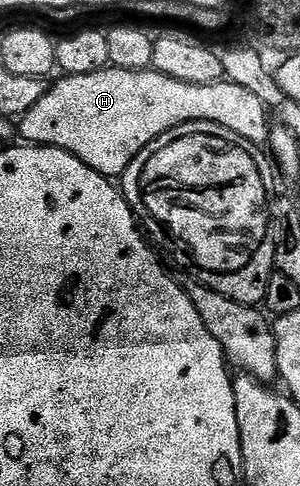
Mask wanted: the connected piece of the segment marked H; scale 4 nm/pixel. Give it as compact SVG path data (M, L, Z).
M107 68L84 76L67 74L59 79L32 104L27 114L21 115L21 141L60 148L111 180L121 179L128 164L132 164L152 140L189 122L215 122L232 132L242 130L244 140L252 144L267 145L258 138L258 106L262 101L235 82L223 80L210 86L184 84L184 80L172 80L172 76L164 76L153 68Z

